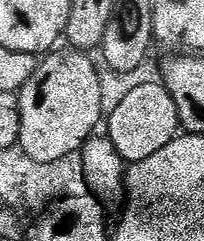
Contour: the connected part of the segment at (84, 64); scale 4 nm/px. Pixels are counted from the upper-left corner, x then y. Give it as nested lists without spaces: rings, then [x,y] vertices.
[[[66,50],[67,52],[52,51],[44,55],[36,63],[35,73],[22,81],[23,88],[18,89],[21,102],[21,138],[18,145],[25,154],[29,154],[34,161],[39,163],[56,163],[59,158],[73,155],[80,151],[88,140],[96,135],[95,127],[100,127],[104,119],[101,104],[101,82],[99,81],[100,69],[95,69],[92,57],[86,52]]]

